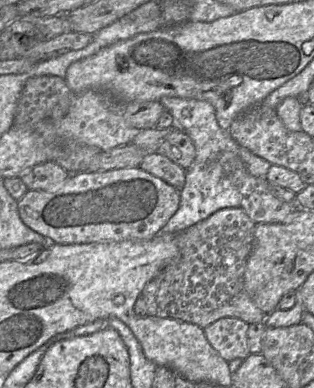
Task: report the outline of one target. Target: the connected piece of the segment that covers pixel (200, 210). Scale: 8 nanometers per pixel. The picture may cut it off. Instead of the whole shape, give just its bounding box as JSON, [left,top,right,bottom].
[160,97,271,233]

